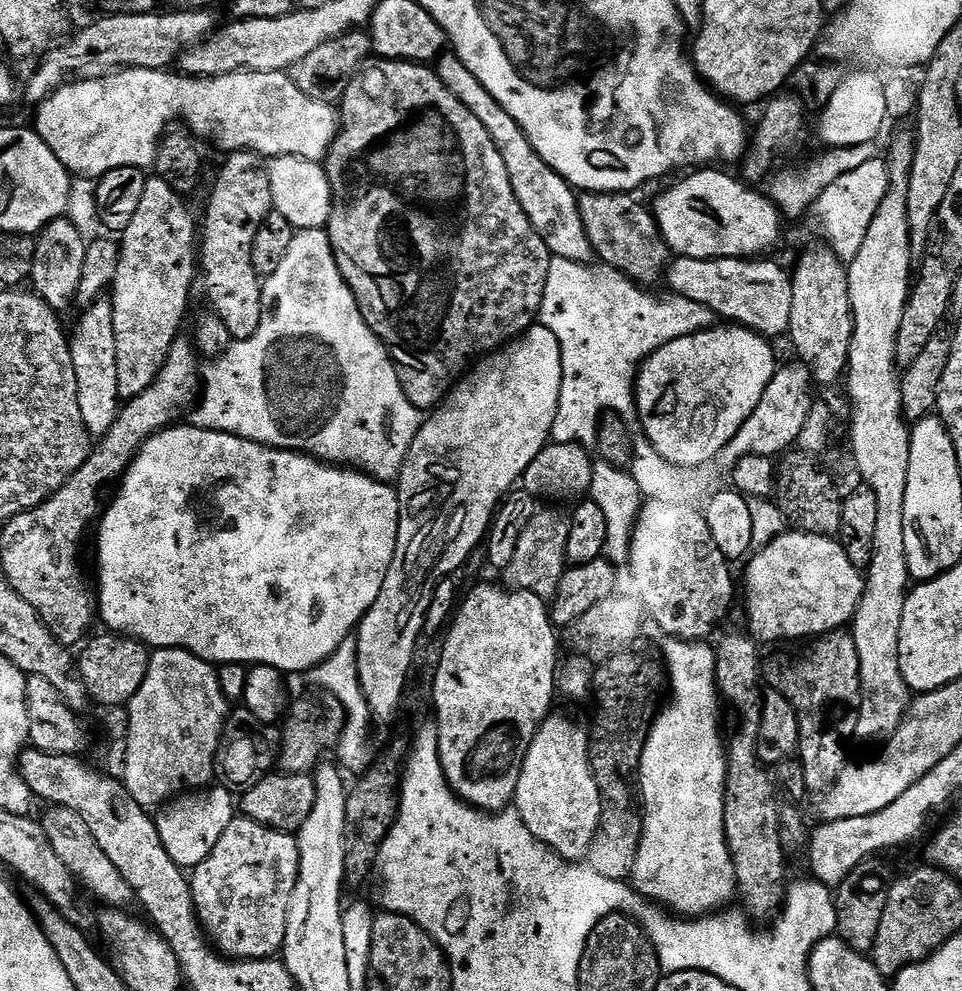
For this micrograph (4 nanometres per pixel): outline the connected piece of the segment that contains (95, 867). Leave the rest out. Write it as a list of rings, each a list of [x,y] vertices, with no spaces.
[[[52,806],[47,811],[48,813],[42,816],[42,823],[46,836],[50,838],[50,846],[54,846],[58,858],[66,862],[72,875],[83,884],[83,887],[85,884],[98,899],[102,900],[103,905],[127,909],[129,907],[127,904],[131,905],[134,900],[132,888],[126,886],[126,878],[118,874],[118,866],[114,866],[114,862],[110,862],[110,858],[102,854],[102,846],[98,846],[98,842],[94,842],[94,834],[90,834],[90,826],[86,826],[86,822],[82,822],[82,818],[78,818],[78,814],[74,814],[74,810],[69,808]]]

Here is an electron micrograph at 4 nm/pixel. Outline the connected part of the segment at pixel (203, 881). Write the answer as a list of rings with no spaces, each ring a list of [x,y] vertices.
[[[234,818],[218,846],[191,873],[192,901],[205,937],[225,957],[267,960],[283,949],[286,910],[298,878],[300,855],[295,835]]]

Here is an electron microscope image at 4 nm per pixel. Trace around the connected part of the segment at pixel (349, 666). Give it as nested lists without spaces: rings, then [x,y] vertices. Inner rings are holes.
[[[349,638],[338,646],[338,650],[330,658],[326,658],[316,668],[312,669],[310,679],[317,685],[317,689],[334,694],[338,702],[342,702],[344,707],[344,733],[340,735],[338,743],[335,745],[335,759],[339,767],[344,770],[353,768],[357,774],[363,773],[365,769],[373,763],[374,752],[368,749],[368,720],[370,721],[370,711],[368,697],[364,695],[360,685],[360,675],[358,674],[358,662],[356,661],[356,642]]]

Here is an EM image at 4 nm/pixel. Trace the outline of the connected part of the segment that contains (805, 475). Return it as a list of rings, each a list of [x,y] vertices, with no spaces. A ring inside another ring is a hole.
[[[792,450],[779,461],[776,470],[775,503],[793,529],[835,537],[842,522],[842,492],[836,489],[832,476],[811,452]]]

